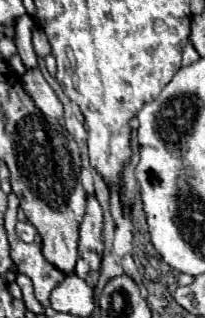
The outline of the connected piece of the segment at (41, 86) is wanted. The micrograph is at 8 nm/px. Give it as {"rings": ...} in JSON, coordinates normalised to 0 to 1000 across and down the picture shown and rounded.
{"rings":[[[190,214],[132,220],[112,239],[112,277],[171,321],[171,333],[220,358],[259,371],[307,371],[307,327],[288,321],[278,296],[249,283],[249,270],[210,252]]]}

